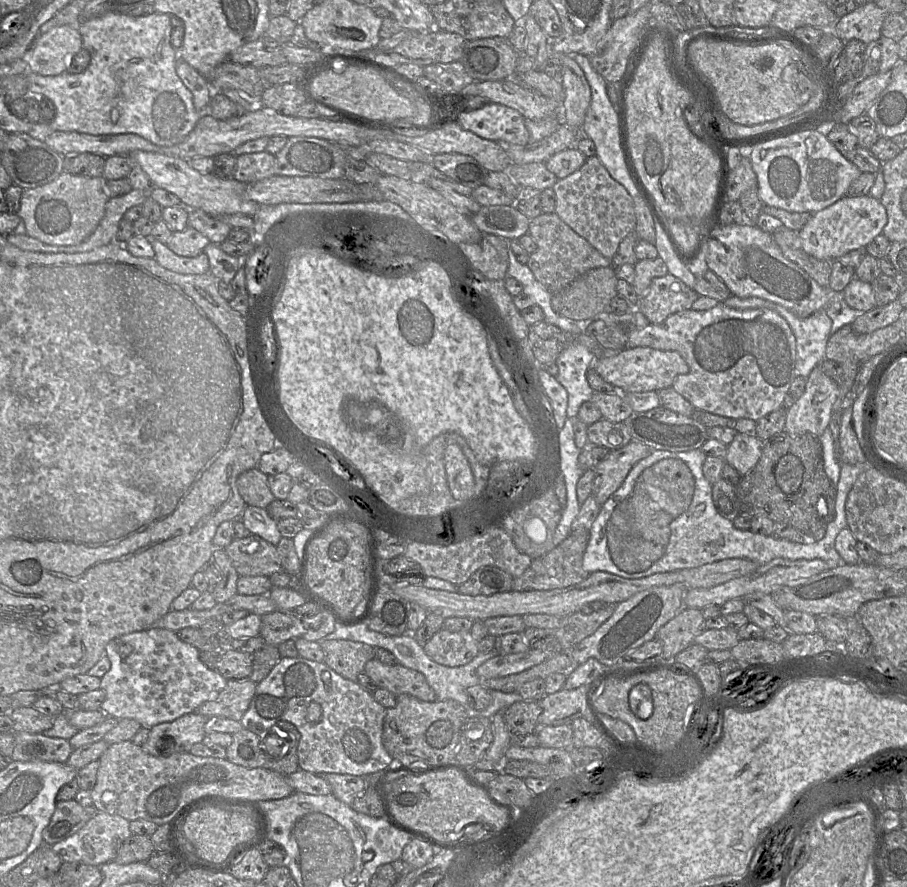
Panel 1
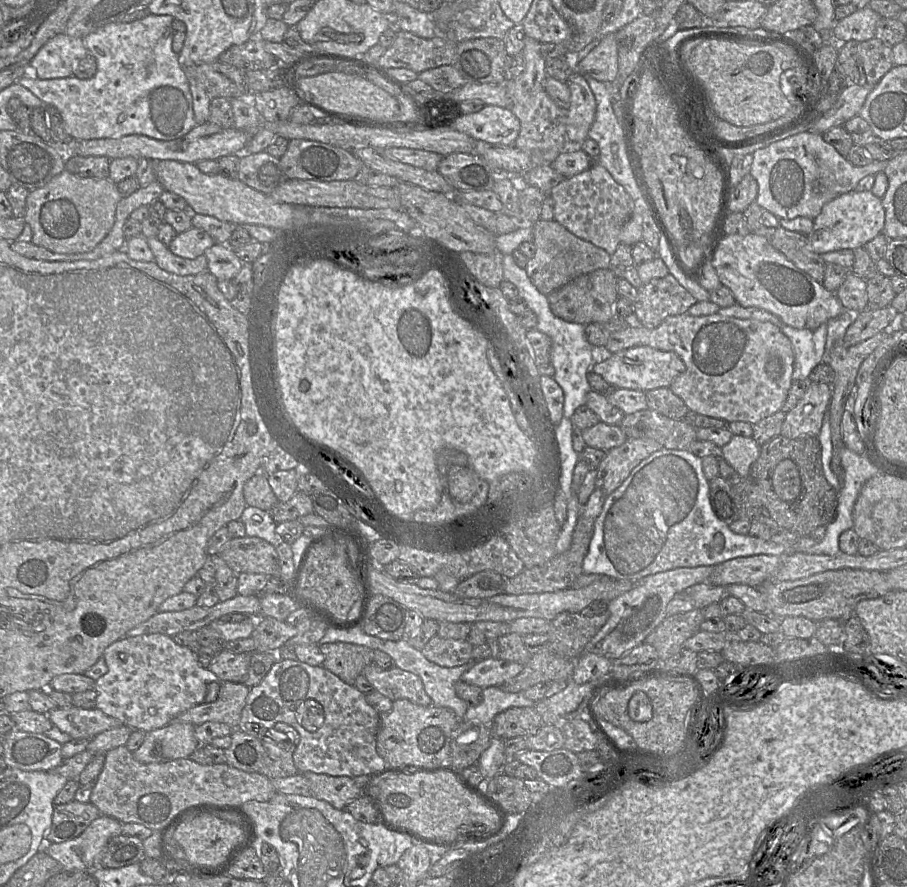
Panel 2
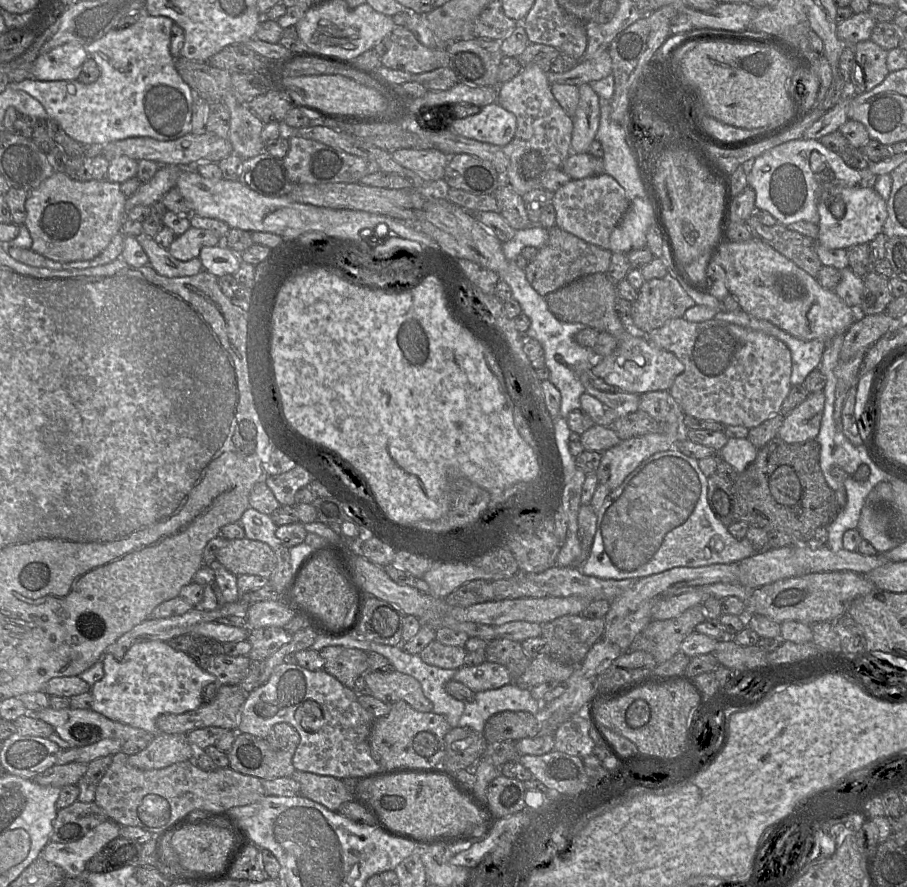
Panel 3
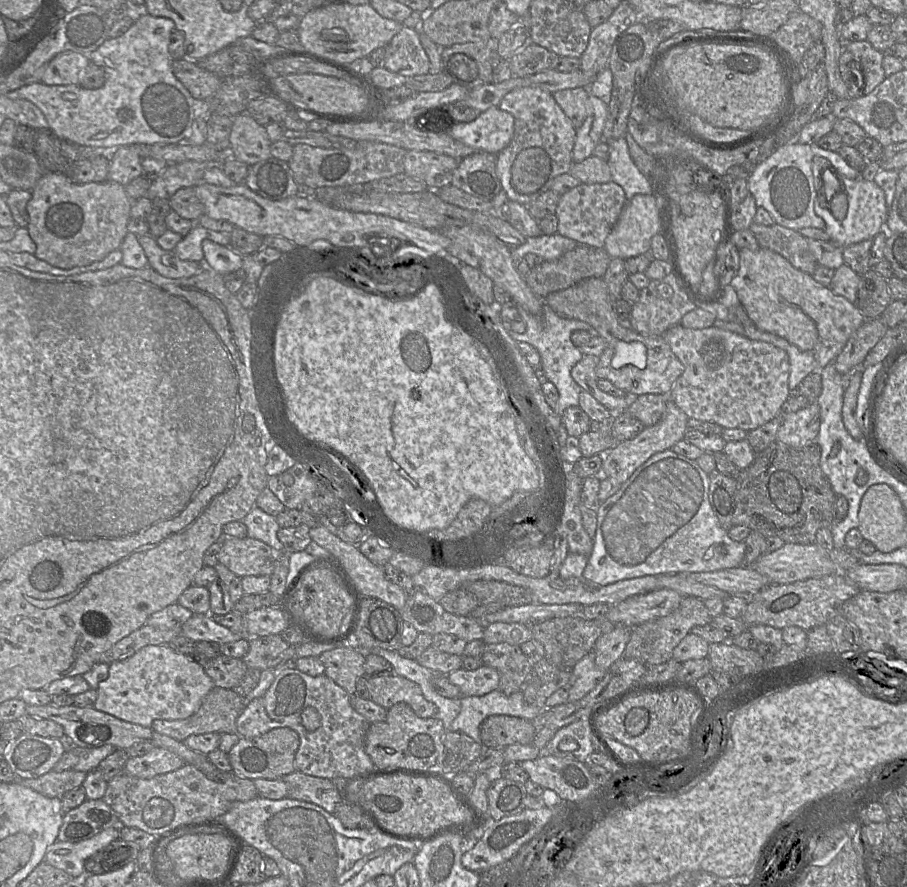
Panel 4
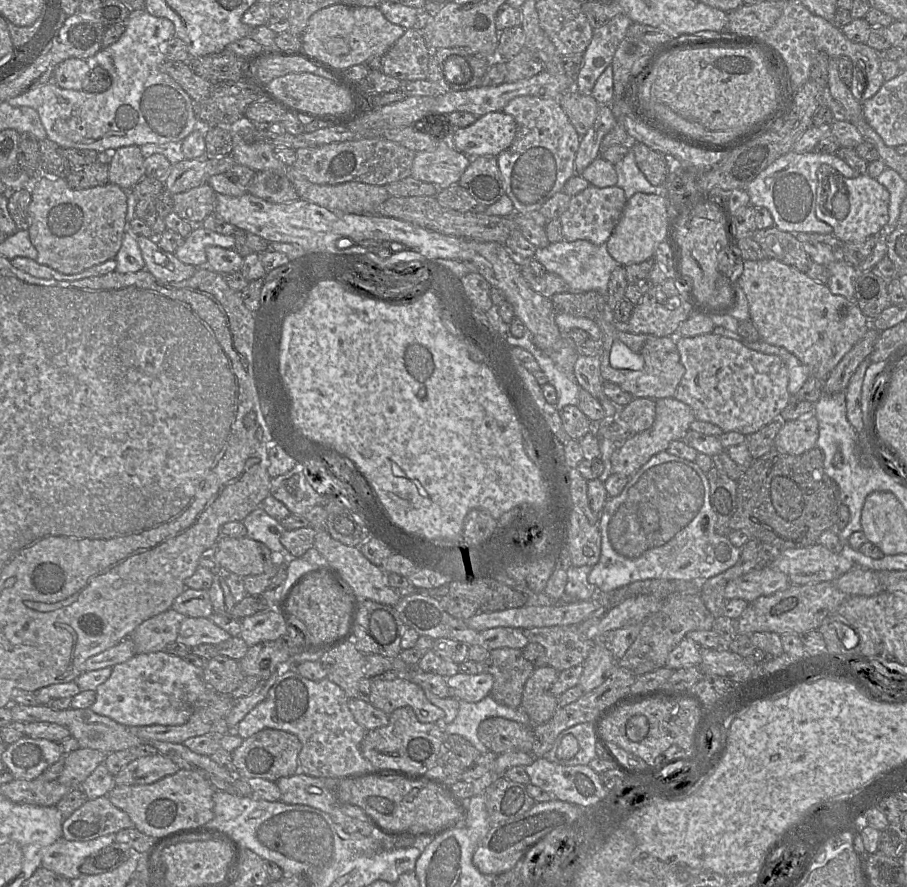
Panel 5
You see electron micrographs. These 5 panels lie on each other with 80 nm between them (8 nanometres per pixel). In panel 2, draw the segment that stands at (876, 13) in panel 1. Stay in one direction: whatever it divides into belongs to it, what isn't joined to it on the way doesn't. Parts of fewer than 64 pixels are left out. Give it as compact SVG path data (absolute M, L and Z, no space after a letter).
M869 5L856 10L848 17L836 21L833 27L833 39L836 43L848 41L861 43L875 38L877 23L881 18L881 15L872 10Z

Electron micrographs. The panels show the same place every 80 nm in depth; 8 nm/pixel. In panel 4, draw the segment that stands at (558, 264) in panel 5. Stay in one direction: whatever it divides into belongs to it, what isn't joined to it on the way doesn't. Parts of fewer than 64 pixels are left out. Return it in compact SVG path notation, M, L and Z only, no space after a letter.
M558 232L553 235L540 235L538 237L526 238L521 246L511 250L513 262L524 259L524 256L532 253L544 261L553 261L561 257L565 252L573 250L579 244Z

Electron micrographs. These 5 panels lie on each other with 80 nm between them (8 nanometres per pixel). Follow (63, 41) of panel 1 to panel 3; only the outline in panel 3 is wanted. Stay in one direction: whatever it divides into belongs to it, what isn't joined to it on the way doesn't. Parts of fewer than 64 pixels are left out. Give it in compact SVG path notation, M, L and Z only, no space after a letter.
M62 44L36 58L32 63L32 78L42 81L77 80L88 57L82 45Z

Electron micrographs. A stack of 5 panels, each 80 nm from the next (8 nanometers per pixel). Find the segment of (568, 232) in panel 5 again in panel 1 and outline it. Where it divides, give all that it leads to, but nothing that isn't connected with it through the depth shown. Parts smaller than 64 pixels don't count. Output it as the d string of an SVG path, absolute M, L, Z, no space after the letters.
M588 157L581 168L553 185L555 213L578 235L586 239L604 257L612 259L620 242L636 226L633 198L615 181L598 157Z

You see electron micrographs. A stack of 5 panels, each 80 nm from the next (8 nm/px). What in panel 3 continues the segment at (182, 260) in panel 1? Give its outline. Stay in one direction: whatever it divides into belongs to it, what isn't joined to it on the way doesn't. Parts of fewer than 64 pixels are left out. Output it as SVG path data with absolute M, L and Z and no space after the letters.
M146 235L136 237L149 258L149 265L160 275L166 277L187 277L203 270L200 257L189 261L176 259L169 251L162 248L156 241Z

